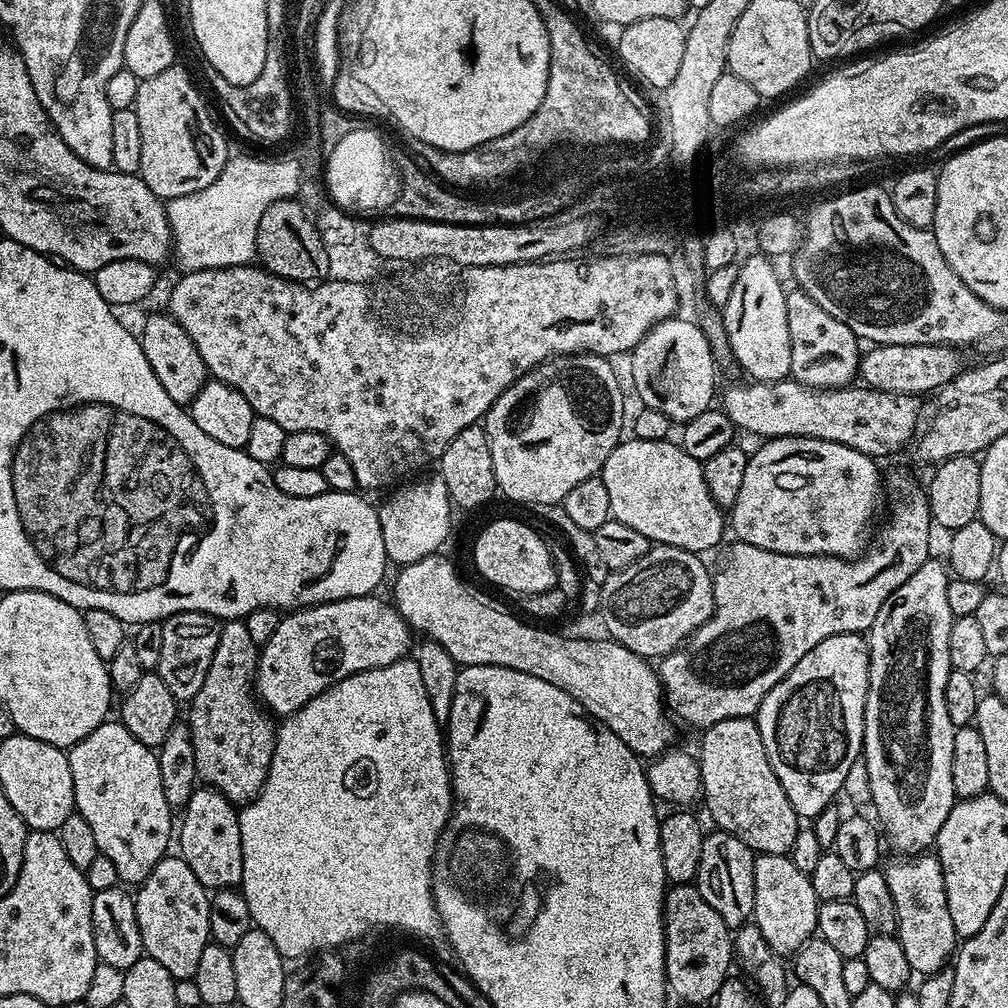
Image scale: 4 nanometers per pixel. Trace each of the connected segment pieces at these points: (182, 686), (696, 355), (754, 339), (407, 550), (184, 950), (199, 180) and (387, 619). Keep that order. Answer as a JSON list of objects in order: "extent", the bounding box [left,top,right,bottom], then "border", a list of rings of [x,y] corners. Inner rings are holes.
[{"extent":[155,612,221,702],"border":[[[179,612],[169,616],[162,623],[162,658],[155,671],[159,672],[162,682],[170,686],[170,694],[176,696],[177,701],[190,702],[198,690],[202,690],[202,682],[206,682],[206,670],[210,670],[210,662],[214,662],[214,650],[218,650],[221,621],[210,614],[201,612]]]},{"extent":[630,318,718,422],"border":[[[673,318],[671,320],[663,320],[660,324],[655,324],[650,331],[648,331],[642,338],[642,342],[638,342],[638,346],[632,349],[630,353],[630,359],[632,359],[632,384],[636,387],[636,392],[640,395],[640,404],[646,408],[653,408],[658,410],[662,414],[666,414],[669,420],[673,422],[683,422],[689,420],[690,418],[698,418],[698,414],[702,414],[706,409],[713,407],[715,398],[718,396],[718,388],[716,392],[716,369],[718,369],[718,363],[715,357],[712,356],[711,348],[709,342],[706,340],[706,335],[704,335],[702,329],[700,329],[699,323],[692,318],[682,318],[686,320],[680,320],[681,318]]]},{"extent":[722,253,791,383],"border":[[[754,253],[739,265],[738,278],[722,315],[729,338],[731,357],[757,383],[787,379],[791,375],[790,330],[786,315],[787,291],[772,266],[773,261],[761,253]]]},{"extent":[377,476,454,567],"border":[[[439,476],[426,478],[408,488],[395,489],[382,506],[377,507],[379,524],[382,526],[383,546],[389,561],[404,567],[424,557],[435,555],[448,538],[452,526],[450,512],[454,506],[449,498],[446,484]]]},{"extent":[134,854,212,980],"border":[[[166,854],[150,870],[148,877],[138,885],[134,892],[136,901],[136,917],[138,918],[138,934],[142,934],[143,955],[154,958],[159,962],[175,980],[193,979],[198,970],[198,962],[202,959],[202,950],[210,943],[212,931],[210,930],[210,899],[209,889],[190,870],[183,856],[179,854]]]},{"extent":[134,66,230,202],"border":[[[173,66],[154,74],[154,78],[141,80],[134,105],[138,127],[142,129],[142,166],[138,175],[165,202],[206,190],[222,174],[224,163],[230,158],[228,144],[212,121],[191,74],[180,67]]]},{"extent":[254,595,414,718],"border":[[[379,595],[359,596],[331,600],[325,604],[311,604],[309,608],[298,608],[281,615],[278,630],[260,648],[260,660],[256,663],[254,691],[269,713],[280,718],[293,716],[306,702],[338,684],[347,676],[366,670],[390,666],[405,659],[413,651],[414,633],[406,621],[387,599],[379,600]]]}]

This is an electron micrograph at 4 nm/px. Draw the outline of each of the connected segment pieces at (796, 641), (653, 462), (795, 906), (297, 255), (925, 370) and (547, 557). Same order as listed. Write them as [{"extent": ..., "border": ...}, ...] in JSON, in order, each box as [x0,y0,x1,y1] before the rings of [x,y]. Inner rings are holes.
[{"extent":[658,472,934,730],"border":[[[892,472],[889,476],[887,473],[886,476],[886,500],[887,496],[889,512],[884,529],[877,536],[875,533],[867,551],[851,560],[844,560],[841,556],[778,554],[774,550],[762,550],[758,546],[732,542],[728,553],[724,556],[724,561],[720,564],[720,569],[715,569],[712,578],[712,593],[714,594],[712,617],[698,630],[694,630],[679,648],[673,650],[668,656],[659,657],[658,660],[660,687],[664,689],[667,707],[669,709],[676,708],[677,717],[675,716],[675,719],[677,721],[679,721],[678,719],[685,720],[690,727],[703,730],[726,718],[755,717],[756,712],[762,706],[762,698],[766,698],[766,694],[770,694],[770,690],[774,690],[774,686],[778,682],[782,682],[782,678],[786,678],[786,674],[790,674],[790,670],[794,670],[794,666],[798,666],[798,661],[801,658],[806,658],[806,654],[810,654],[810,650],[814,650],[814,646],[818,646],[818,642],[822,642],[826,638],[834,638],[834,634],[854,634],[855,632],[864,634],[871,629],[874,618],[878,618],[878,610],[882,610],[882,602],[886,602],[886,598],[890,598],[890,594],[894,594],[894,590],[898,590],[898,586],[902,586],[902,582],[906,582],[906,578],[910,578],[910,574],[914,574],[914,570],[918,570],[918,566],[922,566],[929,560],[931,552],[928,551],[932,548],[934,521],[932,511],[928,508],[925,489],[921,485],[919,488],[906,473]]]},{"extent":[598,439,726,554],"border":[[[625,439],[612,451],[610,458],[606,458],[598,474],[606,482],[606,491],[610,493],[612,519],[638,530],[638,534],[646,534],[653,545],[669,544],[687,552],[705,554],[723,538],[724,528],[726,532],[726,512],[716,505],[710,494],[703,463],[690,458],[690,454],[671,439]]]},{"extent":[751,854,821,958],"border":[[[778,854],[757,855],[754,862],[754,910],[751,919],[758,930],[762,932],[770,950],[777,953],[781,958],[791,957],[807,940],[817,935],[818,910],[821,901],[816,899],[812,877],[807,872],[798,870],[794,866],[791,855],[779,856]]]},{"extent":[256,200,328,282],"border":[[[286,200],[271,204],[262,214],[264,224],[258,222],[256,236],[268,236],[268,244],[256,244],[259,263],[267,271],[293,282],[320,282],[328,276],[328,260],[323,249],[323,238],[317,228],[317,221],[309,216],[288,216]]]},{"extent":[858,344,966,398],"border":[[[877,344],[869,347],[861,355],[858,376],[867,387],[877,388],[879,392],[893,392],[920,398],[923,397],[923,392],[935,393],[950,383],[958,373],[964,371],[966,361],[960,356],[963,356],[961,349],[952,348],[948,344]]]},{"extent":[472,520,557,596],"border":[[[496,520],[488,524],[476,536],[476,545],[472,548],[472,556],[476,559],[476,568],[492,584],[505,588],[508,592],[520,592],[524,596],[550,592],[557,587],[555,562],[552,561],[551,550],[534,529],[520,520]]]}]

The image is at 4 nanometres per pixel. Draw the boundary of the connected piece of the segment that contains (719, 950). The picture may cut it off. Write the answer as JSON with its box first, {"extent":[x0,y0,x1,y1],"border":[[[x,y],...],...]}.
{"extent":[664,883,734,1004],"border":[[[695,883],[672,884],[664,894],[666,978],[673,997],[688,1004],[715,1001],[719,988],[734,968],[733,933],[718,910],[702,898]]]}

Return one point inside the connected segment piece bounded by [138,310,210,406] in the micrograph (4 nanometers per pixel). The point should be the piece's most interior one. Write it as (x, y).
(171, 352)

